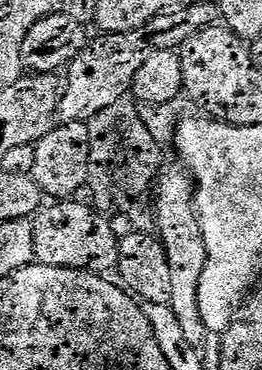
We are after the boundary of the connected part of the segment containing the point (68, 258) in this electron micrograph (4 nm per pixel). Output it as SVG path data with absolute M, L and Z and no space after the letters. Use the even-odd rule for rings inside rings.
M60 199L49 205L52 205L49 209L41 208L32 221L34 251L39 264L63 269L86 269L101 275L111 274L111 269L113 272L119 266L118 233L112 230L103 212L97 211L91 204L83 205L80 199Z

